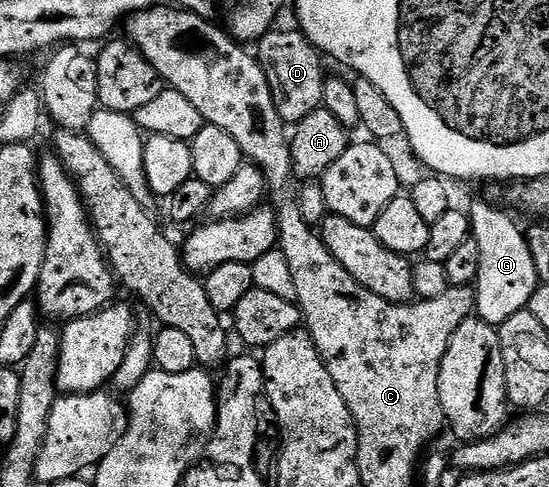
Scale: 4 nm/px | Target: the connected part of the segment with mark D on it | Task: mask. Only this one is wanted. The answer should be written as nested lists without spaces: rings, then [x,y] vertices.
[[[276,27],[257,42],[257,60],[265,71],[265,79],[273,95],[273,104],[276,105],[277,115],[281,115],[284,125],[294,127],[301,119],[305,119],[305,115],[313,115],[313,111],[320,109],[325,80],[324,58],[315,48],[312,38],[305,36],[295,27]]]

